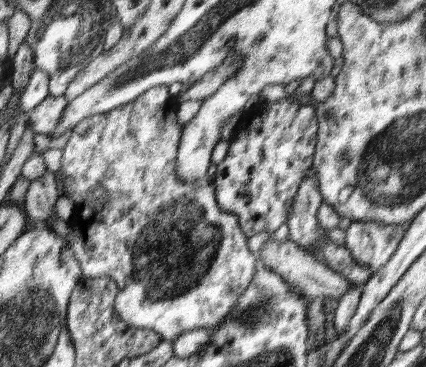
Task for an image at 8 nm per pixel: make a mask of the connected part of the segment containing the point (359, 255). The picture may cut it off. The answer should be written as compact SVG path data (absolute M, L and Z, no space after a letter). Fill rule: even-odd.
M352 221L345 231L345 247L353 259L366 265L374 274L379 271L398 249L409 223L383 224L373 221Z

